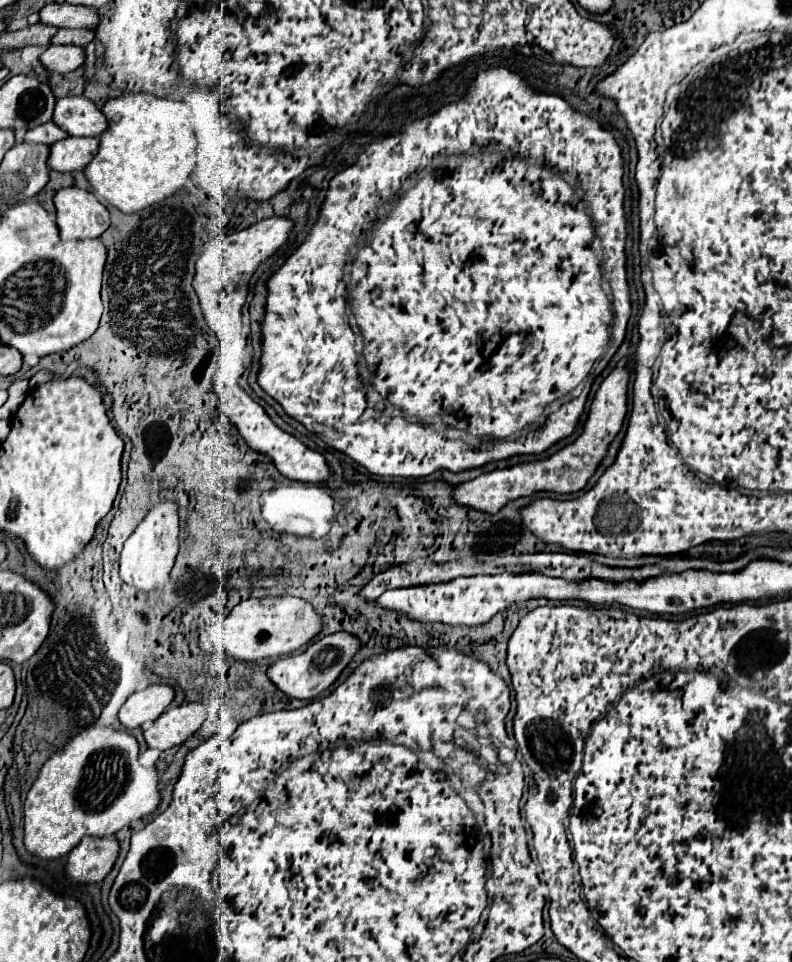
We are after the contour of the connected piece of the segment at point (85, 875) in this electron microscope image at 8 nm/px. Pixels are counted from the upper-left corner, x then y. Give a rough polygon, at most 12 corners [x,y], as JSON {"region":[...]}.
{"region":[[83,838],[71,850],[65,874],[73,882],[103,882],[119,842]]}

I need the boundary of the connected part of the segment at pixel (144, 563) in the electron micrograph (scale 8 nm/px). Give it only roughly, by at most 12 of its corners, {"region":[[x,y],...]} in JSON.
{"region":[[175,502],[155,504],[127,538],[121,578],[169,580],[179,548]]}

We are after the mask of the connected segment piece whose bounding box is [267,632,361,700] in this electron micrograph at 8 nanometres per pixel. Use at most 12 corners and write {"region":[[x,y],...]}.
{"region":[[337,632],[277,658],[267,678],[287,696],[313,700],[359,650]]}

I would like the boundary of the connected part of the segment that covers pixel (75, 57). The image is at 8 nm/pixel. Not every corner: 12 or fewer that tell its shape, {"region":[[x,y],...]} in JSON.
{"region":[[49,46],[41,54],[53,74],[67,74],[83,66],[83,48]]}

